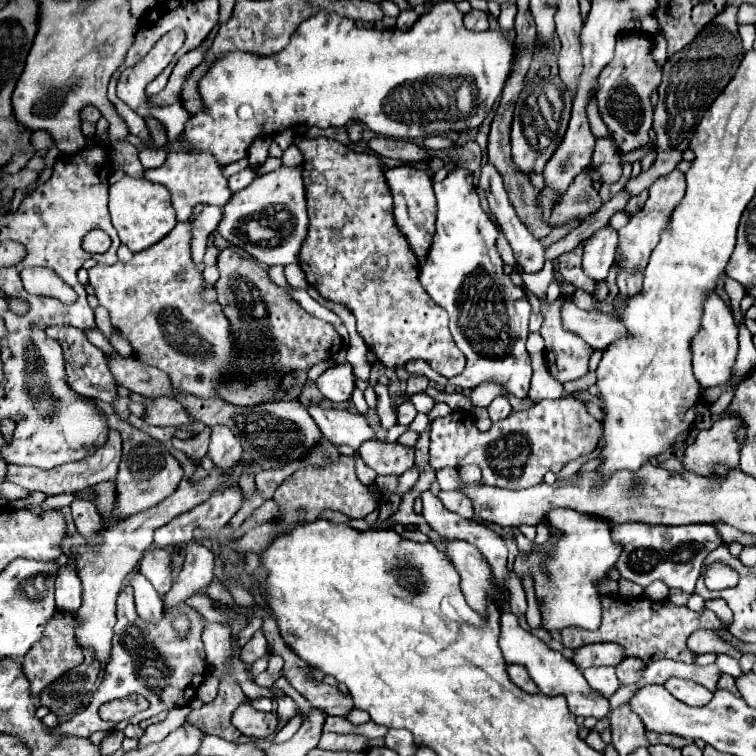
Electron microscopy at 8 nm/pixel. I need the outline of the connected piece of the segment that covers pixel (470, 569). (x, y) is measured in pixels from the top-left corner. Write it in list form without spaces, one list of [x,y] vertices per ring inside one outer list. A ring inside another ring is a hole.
[[[444,540],[444,554],[450,558],[454,568],[460,574],[460,586],[466,596],[466,602],[480,614],[486,612],[486,600],[488,596],[492,598],[494,604],[498,604],[492,584],[490,584],[490,568],[484,556],[480,552],[464,542],[464,540]]]

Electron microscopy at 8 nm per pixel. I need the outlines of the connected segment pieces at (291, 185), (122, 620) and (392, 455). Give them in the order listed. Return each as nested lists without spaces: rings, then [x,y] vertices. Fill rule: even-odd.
[[[280,166],[274,172],[268,172],[264,176],[254,178],[254,182],[250,186],[246,186],[236,196],[232,196],[230,202],[224,206],[224,218],[218,226],[218,232],[228,242],[244,248],[252,258],[256,258],[258,262],[262,262],[266,266],[272,266],[272,264],[286,266],[286,264],[298,262],[298,254],[300,254],[304,236],[308,232],[306,188],[304,188],[304,180],[302,180],[302,166]],[[278,218],[284,218],[284,222],[290,220],[290,230],[284,234],[284,238],[278,246],[274,246],[274,248],[260,246],[260,244],[254,244],[246,238],[246,224],[250,220],[258,220],[264,226],[268,226],[270,222],[276,222]]]
[[[124,588],[120,590],[118,598],[116,598],[116,626],[114,626],[114,640],[112,640],[112,658],[110,664],[106,666],[106,682],[108,686],[100,686],[88,708],[84,712],[74,714],[68,722],[58,724],[54,728],[54,732],[66,734],[66,736],[90,736],[96,730],[122,730],[122,722],[114,724],[114,722],[104,722],[98,716],[98,708],[114,698],[124,698],[132,692],[142,694],[148,702],[150,708],[134,718],[130,718],[130,724],[138,724],[150,716],[160,714],[162,710],[172,710],[178,706],[188,704],[188,700],[194,698],[196,688],[202,684],[202,680],[208,676],[208,664],[206,664],[206,652],[200,640],[202,634],[202,622],[200,616],[194,608],[188,606],[176,606],[170,612],[166,612],[166,616],[158,622],[158,624],[146,624],[138,618],[138,614],[134,614],[134,596],[132,596],[132,588]],[[178,616],[186,616],[190,622],[190,632],[180,638],[178,632],[172,626],[172,620]],[[146,638],[152,638],[152,648],[142,648],[142,644],[146,642]]]
[[[364,442],[358,454],[376,474],[402,474],[410,464],[414,464],[414,448],[402,446],[398,442]]]

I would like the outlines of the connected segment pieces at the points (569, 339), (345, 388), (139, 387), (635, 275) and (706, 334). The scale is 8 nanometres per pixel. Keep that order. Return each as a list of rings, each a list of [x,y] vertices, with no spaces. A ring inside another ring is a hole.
[[[542,300],[542,316],[544,324],[540,328],[540,334],[544,338],[550,374],[558,382],[568,382],[584,376],[588,372],[588,360],[594,348],[584,344],[580,336],[562,330],[560,300],[556,300],[554,304],[546,304]]]
[[[336,364],[328,368],[318,380],[316,380],[320,392],[324,398],[332,402],[346,402],[354,388],[354,376],[350,364]]]
[[[106,354],[106,356],[110,362],[108,366],[112,368],[112,374],[116,376],[120,386],[126,386],[128,390],[138,392],[142,396],[162,396],[172,392],[168,376],[158,368],[140,364],[140,360],[124,358],[120,354]]]
[[[618,272],[618,288],[622,296],[632,296],[642,286],[642,272]]]
[[[710,294],[704,302],[704,316],[702,316],[702,328],[692,340],[692,366],[694,366],[694,378],[702,388],[722,386],[730,380],[732,368],[736,364],[738,354],[738,328],[734,324],[732,310],[722,302],[718,294]]]

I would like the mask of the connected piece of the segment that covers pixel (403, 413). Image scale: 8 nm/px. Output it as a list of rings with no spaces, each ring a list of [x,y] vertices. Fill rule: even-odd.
[[[408,398],[408,400],[404,400],[404,402],[398,406],[398,424],[408,426],[408,424],[414,420],[414,416],[416,416],[416,414],[418,414],[418,412],[416,412],[414,404],[410,402],[410,398]]]

